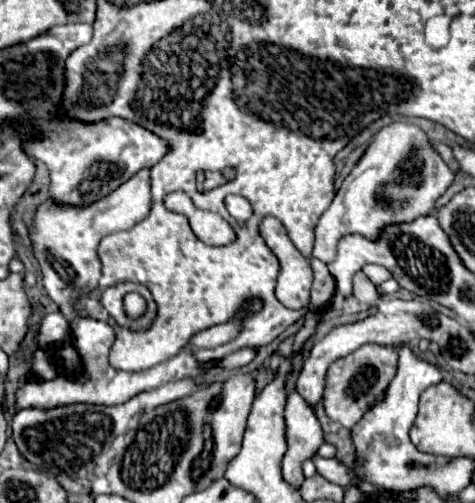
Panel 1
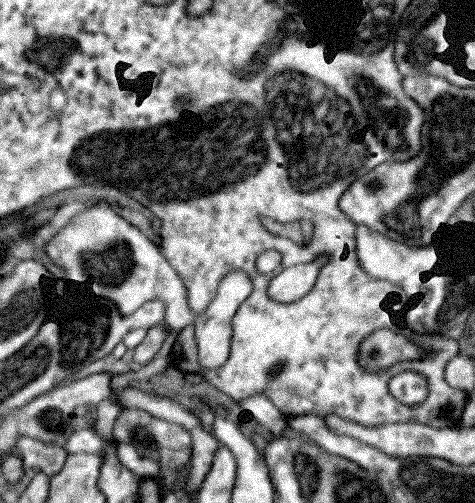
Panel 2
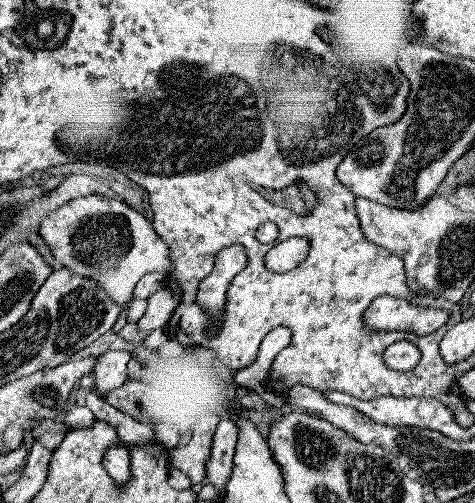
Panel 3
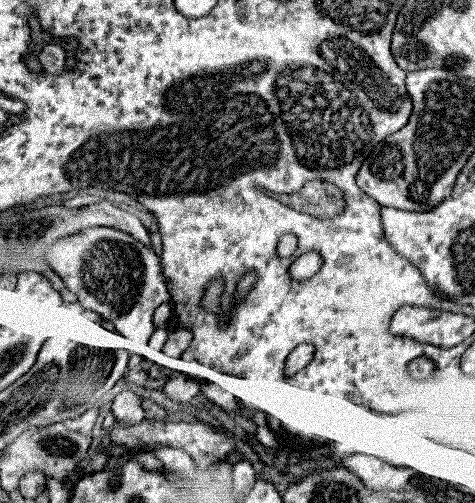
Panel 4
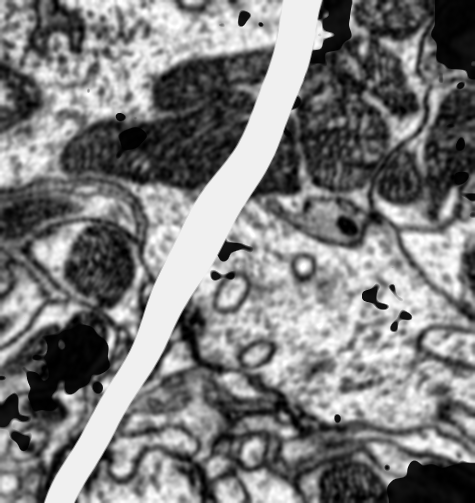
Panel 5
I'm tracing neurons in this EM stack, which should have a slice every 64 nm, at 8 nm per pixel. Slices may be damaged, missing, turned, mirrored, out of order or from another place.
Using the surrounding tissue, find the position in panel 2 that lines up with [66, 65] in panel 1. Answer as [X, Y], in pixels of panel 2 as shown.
[427, 114]

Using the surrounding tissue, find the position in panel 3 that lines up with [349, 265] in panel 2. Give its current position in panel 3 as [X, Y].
[344, 236]

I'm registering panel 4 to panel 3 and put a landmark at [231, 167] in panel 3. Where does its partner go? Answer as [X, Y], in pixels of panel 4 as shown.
[247, 178]

